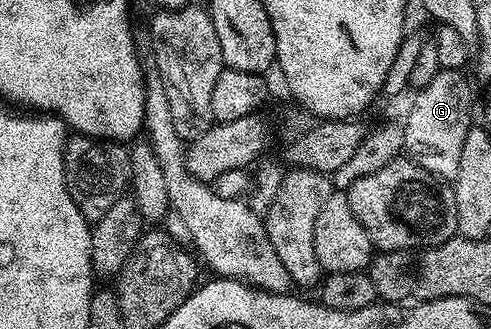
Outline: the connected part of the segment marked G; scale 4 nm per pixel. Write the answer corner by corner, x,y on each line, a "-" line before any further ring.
442,69
431,85
420,88
413,99
413,108
403,118
405,151
408,158
418,163
427,173
442,181
452,181
459,173
459,157
463,153
463,140
475,123
473,95
461,71

